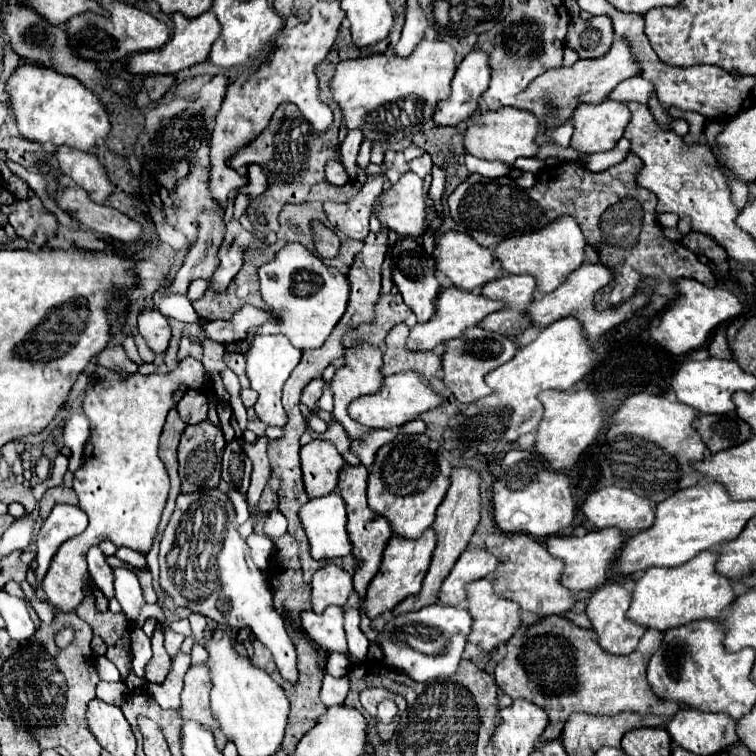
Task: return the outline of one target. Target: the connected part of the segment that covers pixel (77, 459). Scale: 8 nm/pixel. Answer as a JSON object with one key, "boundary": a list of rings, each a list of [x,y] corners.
{"boundary":[[[75,414],[67,420],[65,430],[63,430],[65,444],[71,448],[71,458],[69,458],[69,472],[75,472],[83,466],[83,448],[89,438],[89,420],[85,414]]]}

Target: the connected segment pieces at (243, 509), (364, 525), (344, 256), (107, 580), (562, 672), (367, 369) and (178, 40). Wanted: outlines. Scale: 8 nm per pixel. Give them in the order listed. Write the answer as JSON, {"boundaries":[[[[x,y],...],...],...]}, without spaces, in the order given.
{"boundaries":[[[[229,491],[227,496],[234,506],[237,524],[244,523],[249,519],[248,505],[244,497],[237,491]]],[[[345,464],[341,468],[341,472],[339,472],[337,490],[339,490],[339,494],[343,496],[343,500],[347,504],[347,518],[349,518],[347,532],[349,532],[349,540],[353,544],[353,556],[357,558],[357,566],[355,566],[355,572],[353,572],[353,586],[355,586],[355,592],[363,600],[367,584],[377,574],[379,564],[381,564],[381,556],[383,556],[383,548],[385,548],[385,544],[387,544],[387,540],[391,538],[393,532],[391,532],[389,522],[385,518],[381,518],[379,514],[375,514],[367,506],[367,496],[365,496],[365,490],[367,490],[367,468],[363,464],[359,464],[359,466]]],[[[351,240],[349,245],[342,244],[338,256],[331,258],[331,260],[325,260],[325,262],[331,264],[331,266],[335,266],[337,270],[341,270],[341,273],[347,275],[355,256],[361,251],[363,245],[364,242],[357,240]]],[[[98,545],[92,546],[86,556],[88,573],[93,576],[95,586],[111,600],[115,596],[115,588],[113,588],[113,570],[111,566],[105,562],[105,556]]],[[[549,616],[529,626],[523,636],[513,636],[507,642],[507,656],[497,666],[495,680],[513,700],[525,698],[549,714],[549,726],[541,740],[551,742],[561,738],[563,724],[573,712],[587,712],[591,716],[637,712],[641,716],[671,718],[683,706],[659,700],[649,688],[645,670],[647,660],[643,654],[609,656],[597,644],[597,634],[593,630],[583,630],[563,616]]],[[[355,342],[355,346],[351,348],[345,348],[345,356],[343,356],[343,364],[337,368],[333,380],[331,380],[331,392],[333,392],[333,402],[335,402],[335,410],[333,410],[333,416],[339,424],[343,424],[343,428],[349,432],[349,438],[359,438],[363,436],[365,432],[369,432],[369,428],[357,424],[355,420],[349,418],[347,414],[347,406],[351,400],[359,398],[359,396],[365,396],[365,394],[373,394],[381,388],[381,382],[383,382],[383,376],[381,376],[381,348],[377,346],[371,346],[367,342]]],[[[205,12],[193,20],[185,18],[183,14],[173,14],[173,34],[171,38],[167,40],[167,44],[159,50],[153,50],[153,52],[139,52],[139,54],[133,54],[129,60],[127,60],[127,70],[129,74],[135,74],[135,76],[149,76],[149,74],[177,74],[179,70],[185,70],[193,64],[199,64],[203,60],[207,60],[209,52],[211,52],[211,46],[213,42],[217,40],[217,34],[221,34],[221,26],[217,22],[217,18],[213,16],[213,12]]]]}

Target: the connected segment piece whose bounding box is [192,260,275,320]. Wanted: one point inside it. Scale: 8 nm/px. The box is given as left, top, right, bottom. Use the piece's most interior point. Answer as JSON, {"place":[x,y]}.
{"place":[244,289]}

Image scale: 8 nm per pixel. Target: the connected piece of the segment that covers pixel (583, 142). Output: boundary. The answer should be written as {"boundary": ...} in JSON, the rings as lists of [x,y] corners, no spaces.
{"boundary":[[[603,100],[601,104],[581,104],[573,112],[571,148],[577,152],[611,150],[629,122],[629,110],[621,102]]]}

